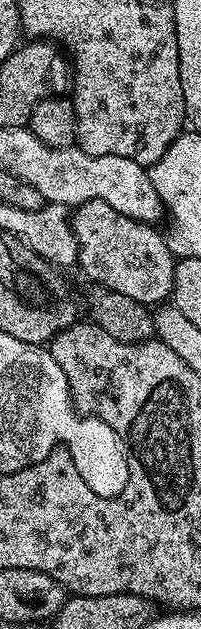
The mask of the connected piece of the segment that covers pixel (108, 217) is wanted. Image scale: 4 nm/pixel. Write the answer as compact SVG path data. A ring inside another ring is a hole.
M87 201L75 206L70 213L72 219L72 233L76 237L78 247L78 269L89 278L89 282L104 285L110 291L119 291L129 299L149 307L159 306L167 302L172 295L174 271L177 258L170 251L167 236L159 233L155 224L146 221L135 221L110 207L110 203L101 201Z

